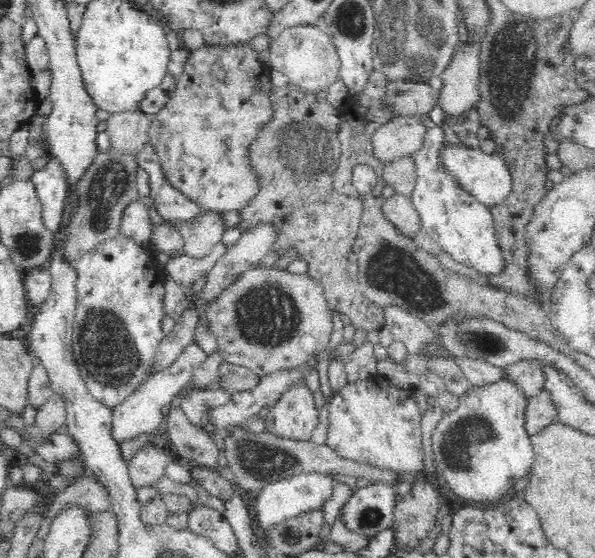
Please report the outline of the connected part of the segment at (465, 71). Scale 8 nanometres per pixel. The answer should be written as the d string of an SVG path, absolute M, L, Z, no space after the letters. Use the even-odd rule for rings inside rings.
M467 43L454 52L453 62L440 75L443 80L439 103L449 114L463 114L478 99L476 84L478 81L479 45Z

